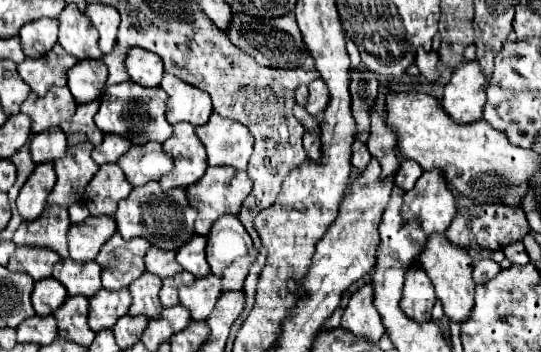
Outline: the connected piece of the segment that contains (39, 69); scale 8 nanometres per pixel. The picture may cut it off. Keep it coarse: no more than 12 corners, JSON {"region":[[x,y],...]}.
{"region":[[56,44],[42,58],[26,58],[18,74],[38,96],[66,86],[78,60]]}

